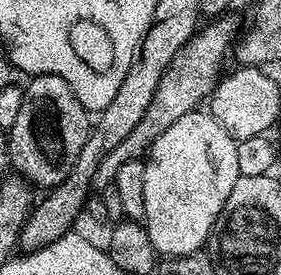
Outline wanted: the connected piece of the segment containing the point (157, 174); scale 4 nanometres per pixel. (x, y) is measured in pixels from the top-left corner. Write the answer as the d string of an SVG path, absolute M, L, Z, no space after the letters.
M196 109L173 121L173 125L169 125L169 129L157 137L145 155L145 213L142 222L149 233L149 241L153 241L153 249L163 257L191 255L206 248L215 218L221 209L225 209L225 201L229 201L229 193L233 193L233 185L237 185L240 177L236 140L231 138L228 131L221 129L212 115L204 112L202 115L201 112Z

